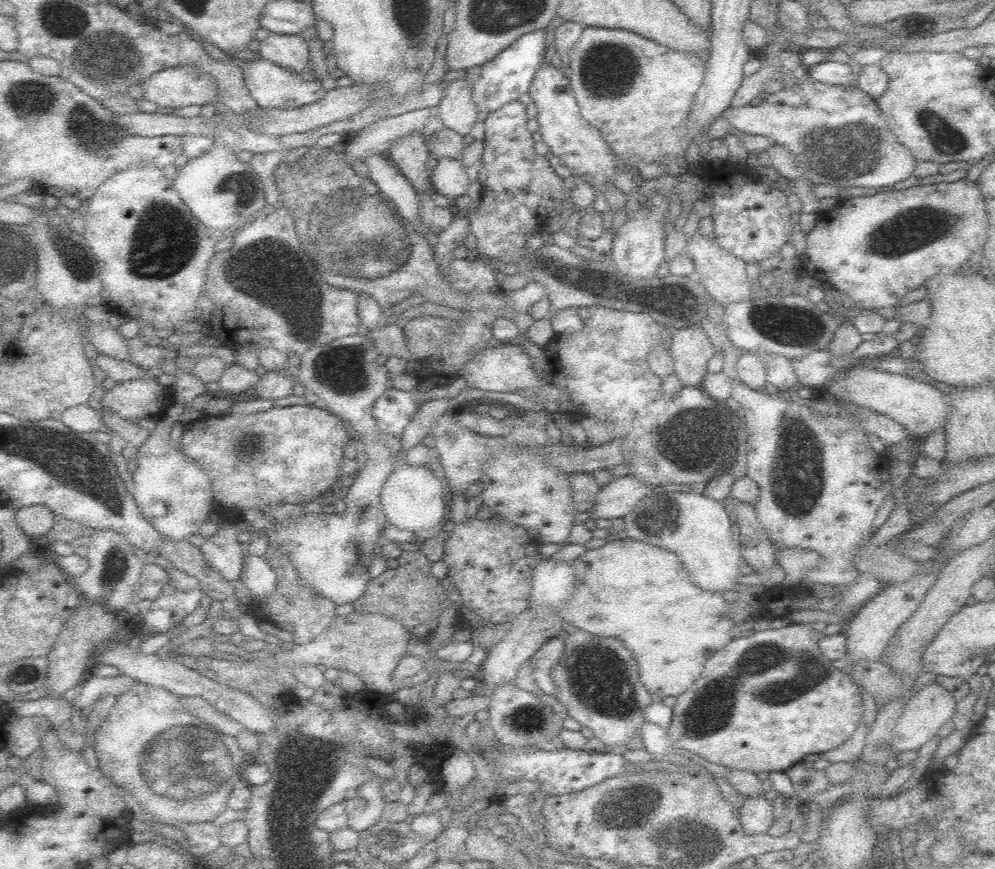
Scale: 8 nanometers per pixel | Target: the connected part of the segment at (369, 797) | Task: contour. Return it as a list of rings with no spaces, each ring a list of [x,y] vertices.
[[[376,778],[357,790],[357,795],[343,801],[347,814],[347,826],[360,833],[367,831],[382,815],[384,804],[382,791]]]

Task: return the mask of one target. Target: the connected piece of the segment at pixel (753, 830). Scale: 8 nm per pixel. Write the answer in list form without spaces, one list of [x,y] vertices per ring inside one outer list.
[[[765,793],[743,798],[737,815],[748,834],[766,833],[775,821],[773,795]]]

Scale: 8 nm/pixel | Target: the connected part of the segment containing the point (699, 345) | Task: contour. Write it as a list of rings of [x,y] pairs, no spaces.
[[[700,324],[679,328],[672,334],[669,351],[682,387],[698,386],[707,375],[708,360],[719,351],[710,342],[708,331]]]

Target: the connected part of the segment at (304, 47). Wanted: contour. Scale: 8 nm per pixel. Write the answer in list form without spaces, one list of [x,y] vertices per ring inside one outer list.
[[[271,33],[261,41],[257,56],[292,71],[304,72],[309,57],[307,40],[300,34]]]

